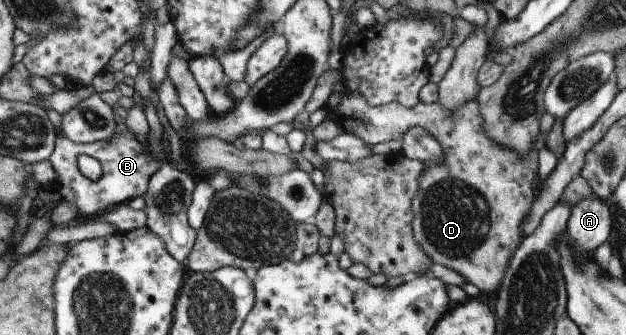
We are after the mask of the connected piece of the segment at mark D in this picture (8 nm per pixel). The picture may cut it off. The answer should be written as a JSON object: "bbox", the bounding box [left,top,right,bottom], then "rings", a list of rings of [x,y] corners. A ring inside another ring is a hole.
{"bbox":[325,94,546,295],"rings":[[[341,94],[338,105],[325,109],[326,116],[338,125],[340,131],[353,134],[368,145],[384,141],[400,141],[410,127],[422,127],[442,149],[444,159],[438,165],[422,162],[422,173],[418,177],[418,191],[412,197],[411,234],[418,247],[429,259],[461,275],[468,283],[477,287],[481,295],[494,291],[501,282],[504,270],[512,252],[524,237],[521,231],[523,221],[528,217],[530,205],[534,201],[532,181],[537,172],[538,157],[536,151],[544,146],[546,133],[538,132],[538,139],[530,145],[528,153],[522,157],[516,151],[502,147],[488,139],[482,129],[482,119],[478,113],[476,99],[460,105],[454,111],[442,109],[438,102],[426,105],[418,102],[414,107],[406,107],[398,101],[372,106],[366,103],[362,95]]]}

